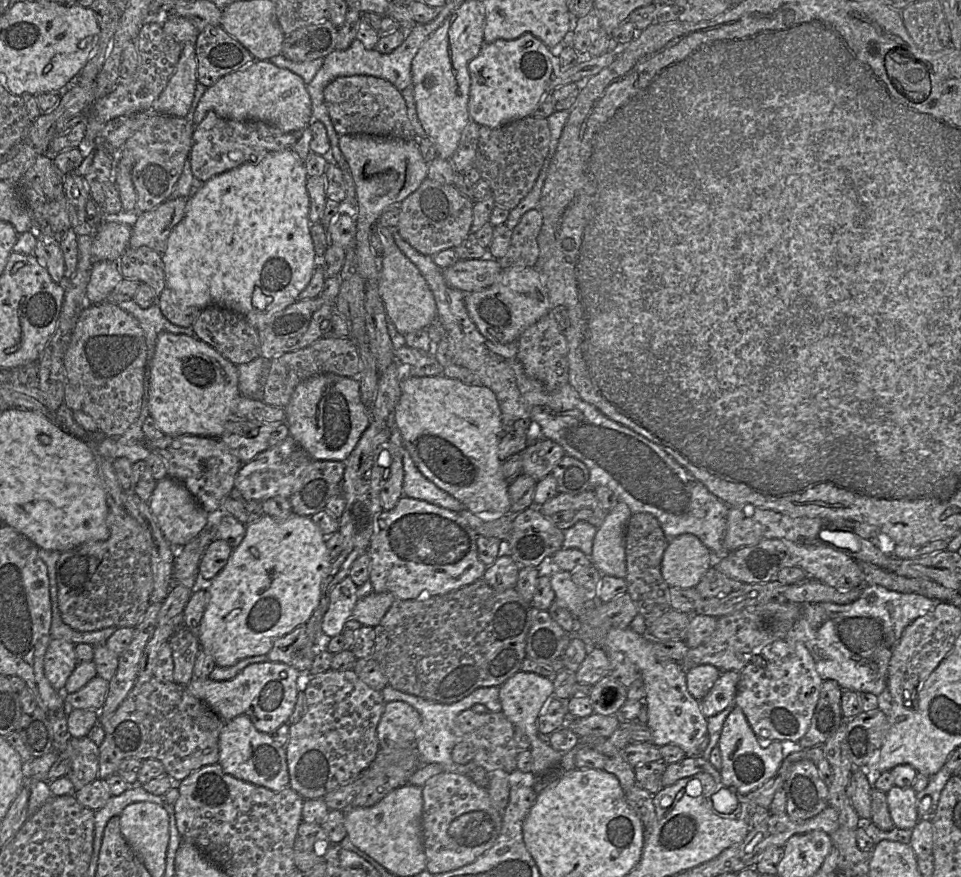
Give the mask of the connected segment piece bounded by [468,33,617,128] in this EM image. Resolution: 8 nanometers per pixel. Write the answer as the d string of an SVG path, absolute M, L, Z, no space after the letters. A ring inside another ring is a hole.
M525 33L514 40L498 39L492 43L483 43L478 55L468 64L470 74L468 112L470 121L474 121L480 126L497 128L531 116L546 95L552 95L555 89L563 85L572 82L583 82L596 75L614 61L616 53L606 51L596 57L582 56L580 63L572 67L564 67L561 65L558 52L550 50L531 33Z

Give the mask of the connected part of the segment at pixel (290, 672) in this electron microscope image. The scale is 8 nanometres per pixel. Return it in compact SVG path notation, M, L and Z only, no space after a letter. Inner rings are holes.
M267 661L248 665L233 679L226 681L193 677L187 684L187 689L215 712L223 722L245 714L258 731L272 734L280 725L287 723L294 710L299 675L298 670L287 664Z

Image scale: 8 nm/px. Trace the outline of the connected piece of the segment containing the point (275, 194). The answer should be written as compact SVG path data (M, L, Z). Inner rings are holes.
M287 149L266 156L257 163L245 163L237 168L218 174L202 184L198 184L188 198L184 216L172 230L168 237L166 250L162 254L166 287L174 291L178 301L184 306L195 306L202 310L211 305L228 308L242 314L257 330L263 329L271 318L297 301L299 294L309 284L315 268L318 267L310 234L310 200L306 188L307 180L305 162L302 162L291 149ZM261 293L267 296L265 299L270 298L272 300L263 311L253 306L253 298L255 298L256 294Z

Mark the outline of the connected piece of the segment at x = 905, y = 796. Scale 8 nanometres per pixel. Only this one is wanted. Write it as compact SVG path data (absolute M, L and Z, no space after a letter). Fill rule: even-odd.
M894 785L886 795L889 812L895 827L913 829L920 818L916 806L916 792L912 786L900 788Z

